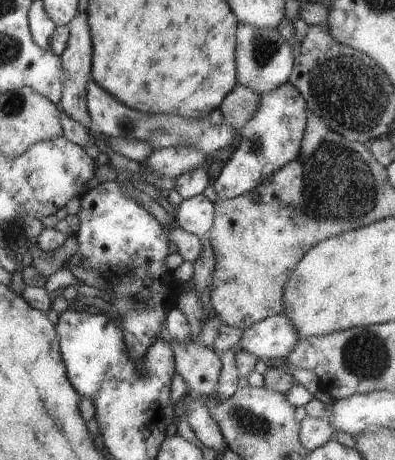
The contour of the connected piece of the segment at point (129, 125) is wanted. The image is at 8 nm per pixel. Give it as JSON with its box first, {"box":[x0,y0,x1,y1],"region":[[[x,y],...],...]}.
{"box":[86,79,237,154],"region":[[[92,79],[86,85],[86,106],[93,125],[103,137],[122,137],[147,142],[155,150],[189,146],[210,154],[231,144],[237,131],[228,124],[213,125],[206,118],[186,118],[169,114],[149,115],[116,100],[110,93],[99,87]]]}

